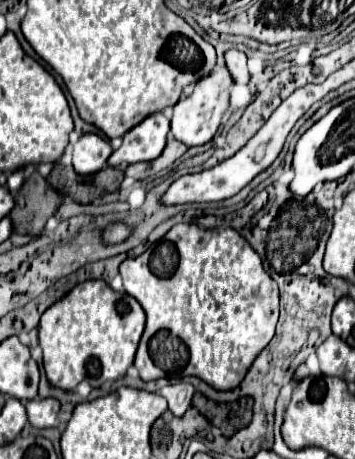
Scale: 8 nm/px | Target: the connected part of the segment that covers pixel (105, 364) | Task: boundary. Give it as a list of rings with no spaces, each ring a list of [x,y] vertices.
[[[104,280],[76,284],[66,296],[54,302],[40,320],[38,340],[50,384],[62,390],[74,390],[82,380],[98,388],[108,380],[122,378],[134,362],[144,324],[146,314],[130,294],[112,290]]]

